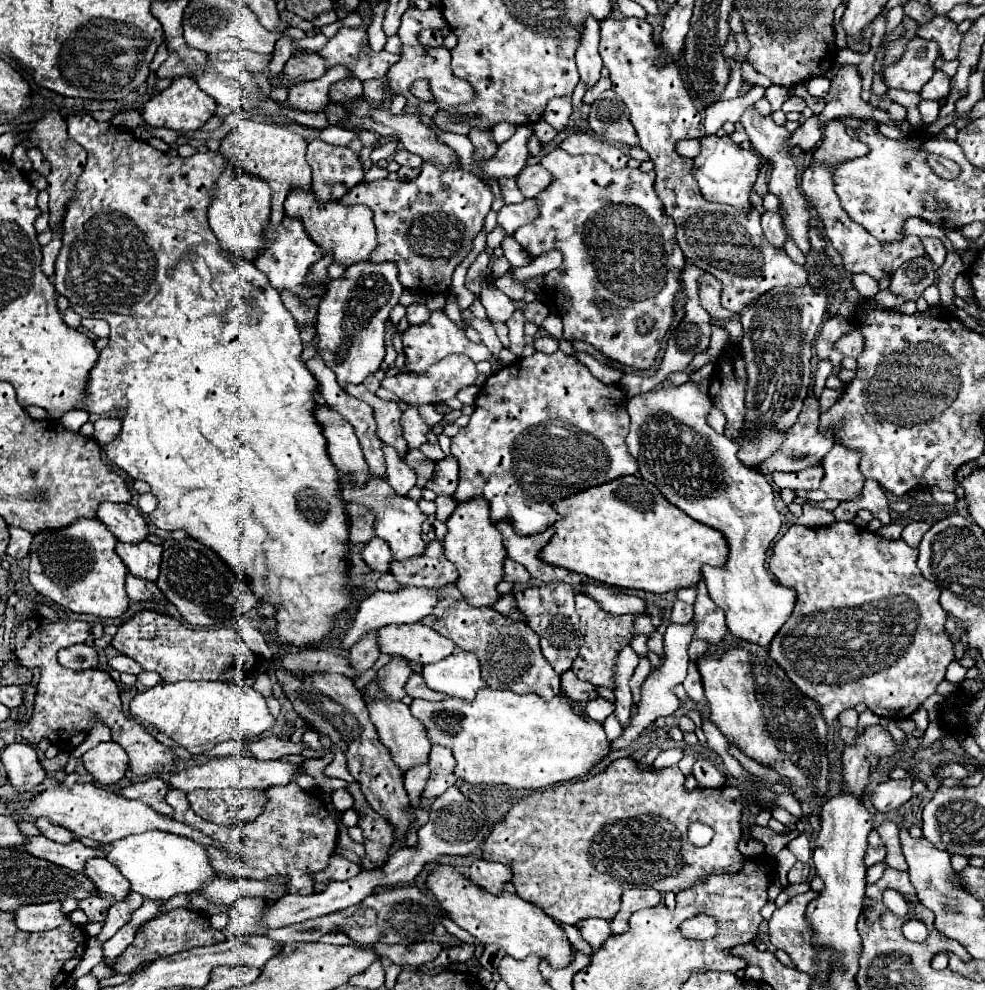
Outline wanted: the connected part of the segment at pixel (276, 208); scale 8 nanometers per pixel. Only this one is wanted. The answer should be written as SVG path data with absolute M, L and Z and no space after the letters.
M244 119L222 139L218 153L226 155L236 165L236 173L252 173L252 177L260 177L260 179L268 181L268 185L272 189L270 221L272 221L272 225L278 225L284 219L286 195L296 187L310 189L312 169L306 161L306 145L308 143L300 135L296 135L288 129Z

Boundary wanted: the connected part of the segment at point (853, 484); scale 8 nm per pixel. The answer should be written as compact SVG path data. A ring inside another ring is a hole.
M834 443L834 447L828 451L828 457L824 457L822 467L826 471L820 489L810 491L808 499L812 501L822 501L822 499L836 499L842 501L852 501L860 497L862 485L864 485L864 475L858 469L860 463L860 453L854 449L844 449L844 445Z

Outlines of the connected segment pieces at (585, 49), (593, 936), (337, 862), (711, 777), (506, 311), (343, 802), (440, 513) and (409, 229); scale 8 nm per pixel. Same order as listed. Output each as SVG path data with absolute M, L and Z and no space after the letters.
M590 17L584 23L582 41L580 41L580 47L576 51L576 65L578 65L580 81L586 85L586 89L594 87L600 79L602 59L598 53L598 43L600 43L600 23Z
M584 919L584 921L580 921L578 923L578 933L594 947L594 949L598 949L610 935L612 935L612 931L610 931L610 923L606 921L606 919Z
M334 853L334 855L330 857L328 867L322 869L322 871L318 871L318 873L312 873L310 877L312 877L314 881L326 881L326 879L332 879L332 881L334 881L334 879L350 879L350 877L358 875L360 871L362 871L360 865L348 861L348 859L342 857L340 853Z
M704 759L694 763L694 777L698 781L698 787L720 787L726 783L726 777L710 761Z
M492 283L482 287L480 299L482 299L482 305L486 307L490 321L508 321L516 311L516 305L512 303L512 299L502 291L498 291Z
M336 789L336 791L332 793L332 803L334 803L336 809L340 809L340 811L346 811L346 809L350 809L350 807L354 805L352 795L350 795L346 789Z
M436 497L434 503L438 507L436 509L436 519L440 519L440 521L446 521L450 517L452 509L456 509L456 503L450 497Z
M424 163L422 173L412 181L364 181L340 199L344 205L366 205L372 209L378 245L370 261L394 261L404 289L420 293L448 293L452 273L472 251L474 235L482 229L492 201L494 195L488 185L474 173L464 169L442 173L432 163Z

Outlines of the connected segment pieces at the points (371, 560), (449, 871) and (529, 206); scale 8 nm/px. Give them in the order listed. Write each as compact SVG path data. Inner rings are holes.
M374 537L370 543L366 543L362 557L374 571L380 571L380 573L390 571L390 563L394 561L388 545L384 543L384 539L378 539L378 537Z
M450 865L438 867L434 873L430 873L426 885L432 891L432 895L442 903L450 919L458 927L466 929L472 937L482 941L484 945L488 943L502 945L502 949L518 961L534 953L536 957L546 959L548 965L554 969L562 969L572 961L574 949L564 929L552 917L548 917L542 909L520 899L518 895L512 895L512 893L490 895L484 889L478 889L470 879L462 877Z
M524 199L518 205L504 205L498 211L498 225L512 235L516 229L520 229L522 225L528 225L530 221L536 219L536 213L540 213L536 199Z

